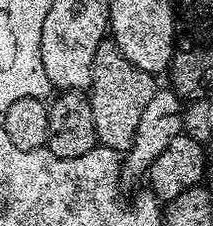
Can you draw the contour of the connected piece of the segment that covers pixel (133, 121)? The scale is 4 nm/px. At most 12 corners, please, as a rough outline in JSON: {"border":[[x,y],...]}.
{"border":[[112,40],[92,56],[88,97],[99,143],[130,149],[155,75]]}

